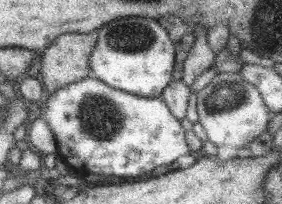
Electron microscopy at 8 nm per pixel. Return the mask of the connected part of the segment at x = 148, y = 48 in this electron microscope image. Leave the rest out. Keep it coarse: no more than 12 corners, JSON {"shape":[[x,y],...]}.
{"shape":[[155,20],[99,28],[90,75],[111,88],[159,97],[174,46]]}

